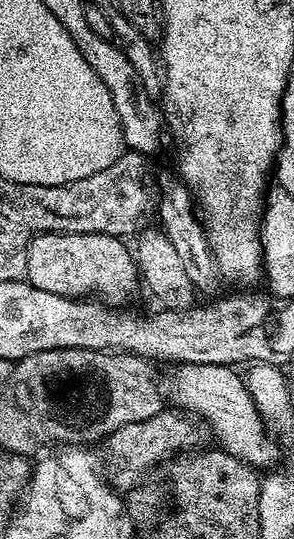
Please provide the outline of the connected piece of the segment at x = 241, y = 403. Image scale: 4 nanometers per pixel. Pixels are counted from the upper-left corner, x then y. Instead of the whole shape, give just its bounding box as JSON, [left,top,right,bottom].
[168,364,275,467]

